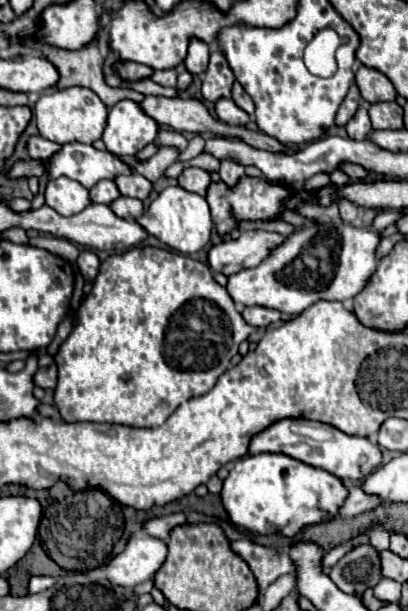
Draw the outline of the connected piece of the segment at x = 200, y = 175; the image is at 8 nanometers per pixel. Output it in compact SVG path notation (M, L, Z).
M185 168L179 176L179 186L185 188L187 192L199 194L199 196L207 196L207 188L211 184L211 178L205 170L201 168Z

